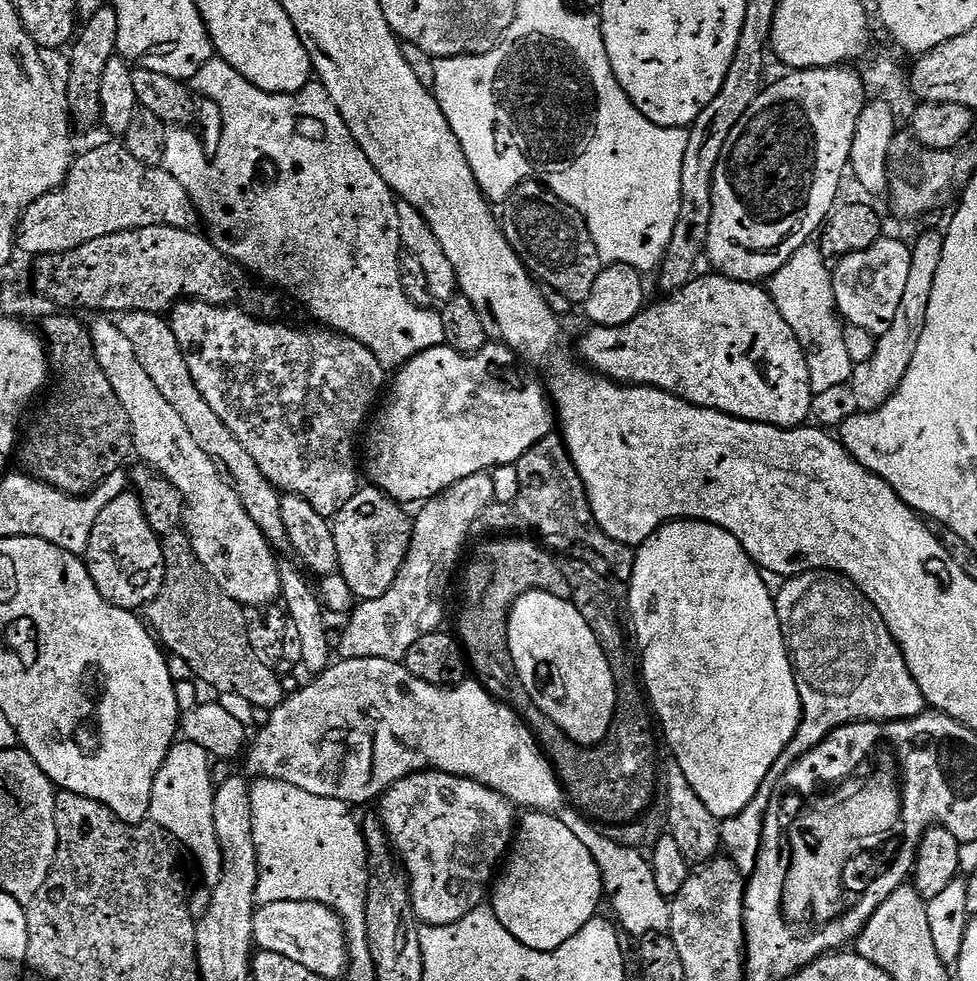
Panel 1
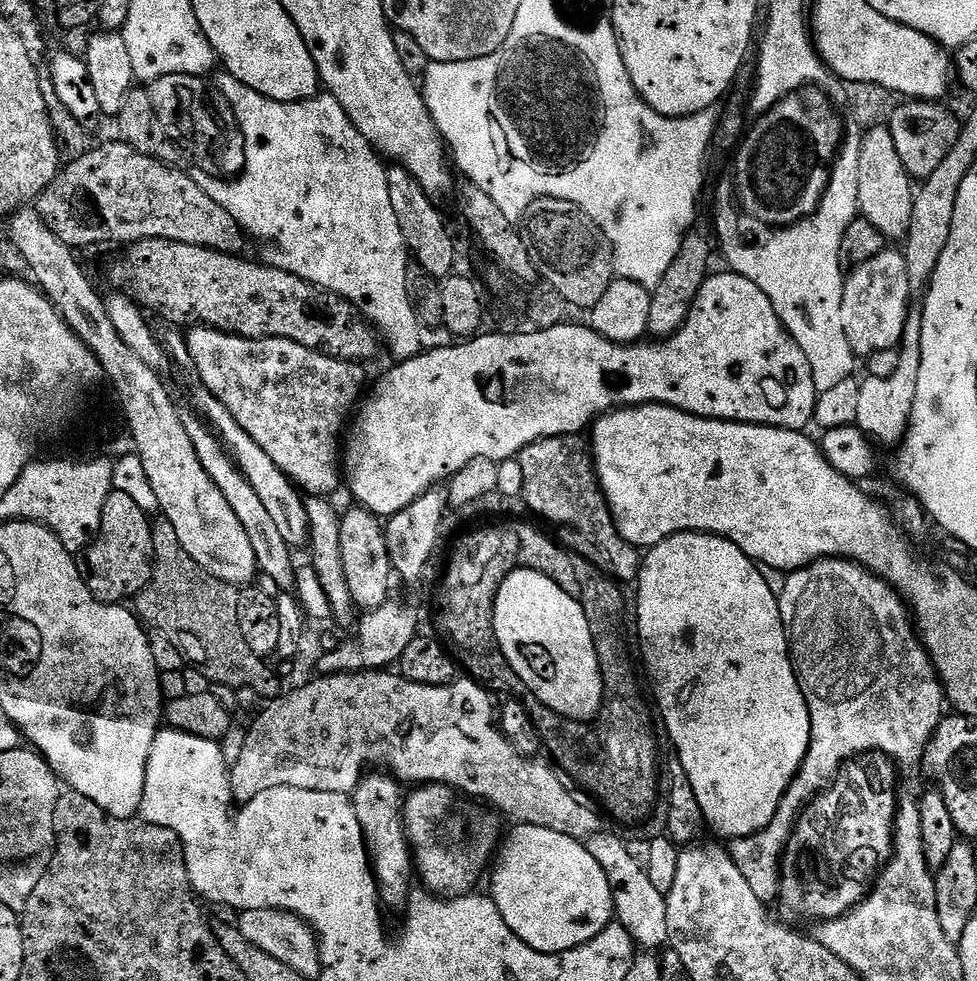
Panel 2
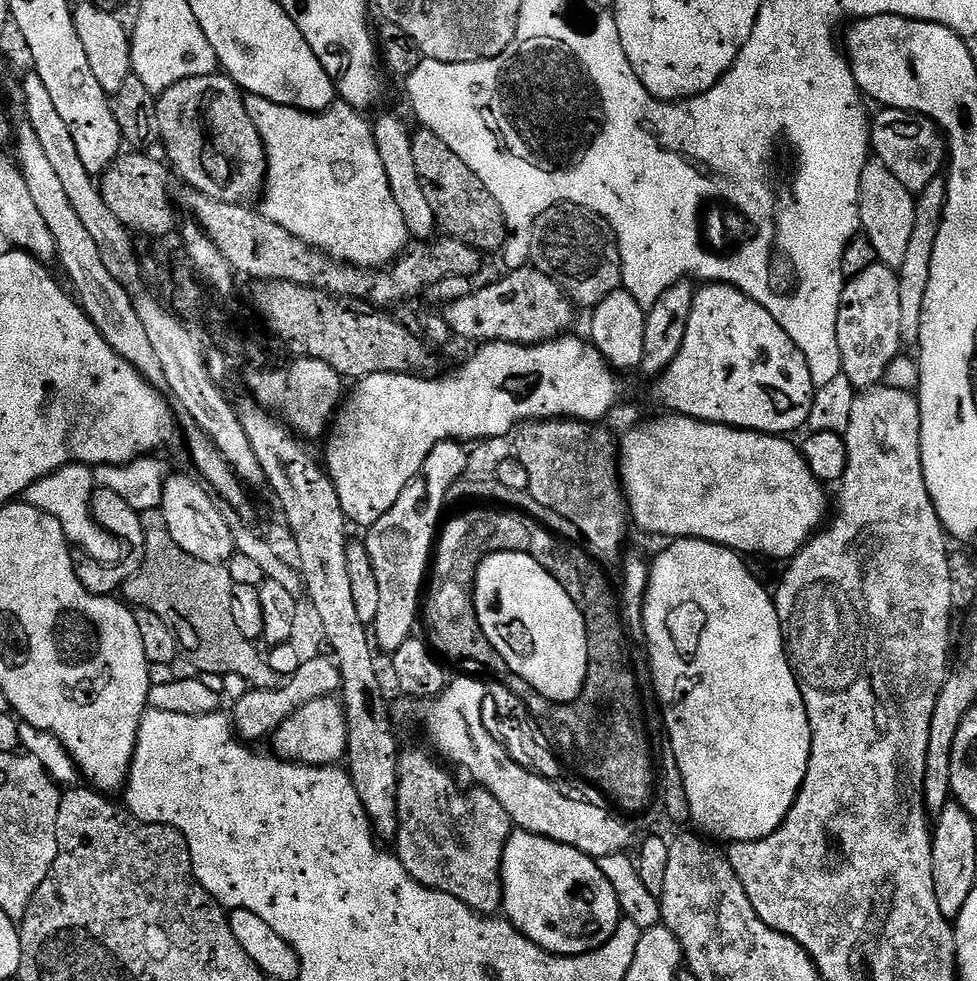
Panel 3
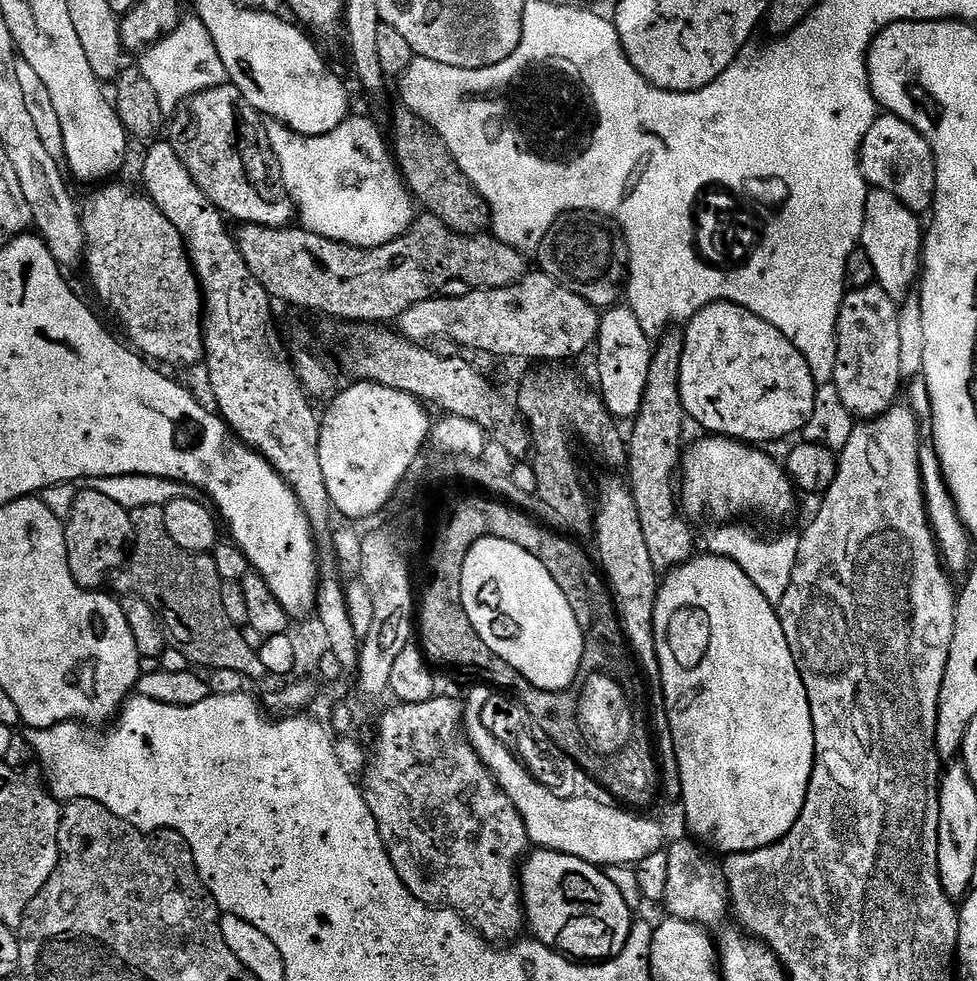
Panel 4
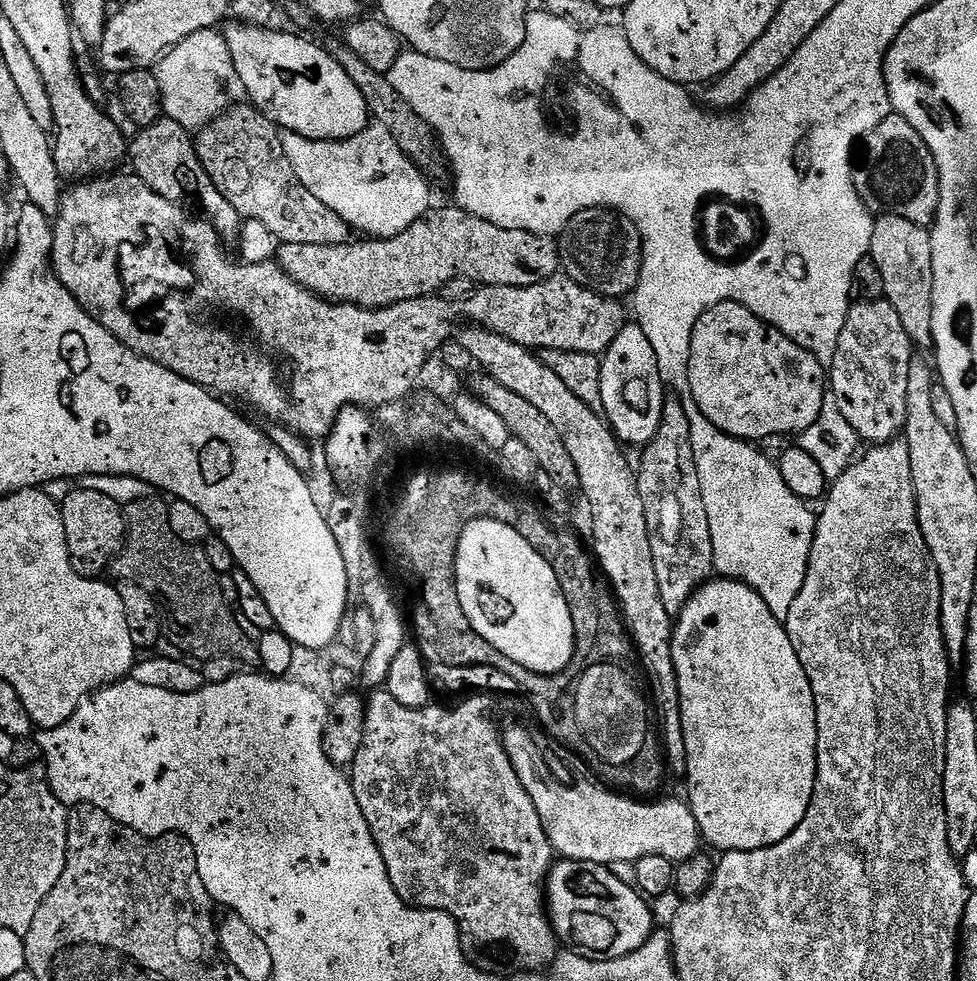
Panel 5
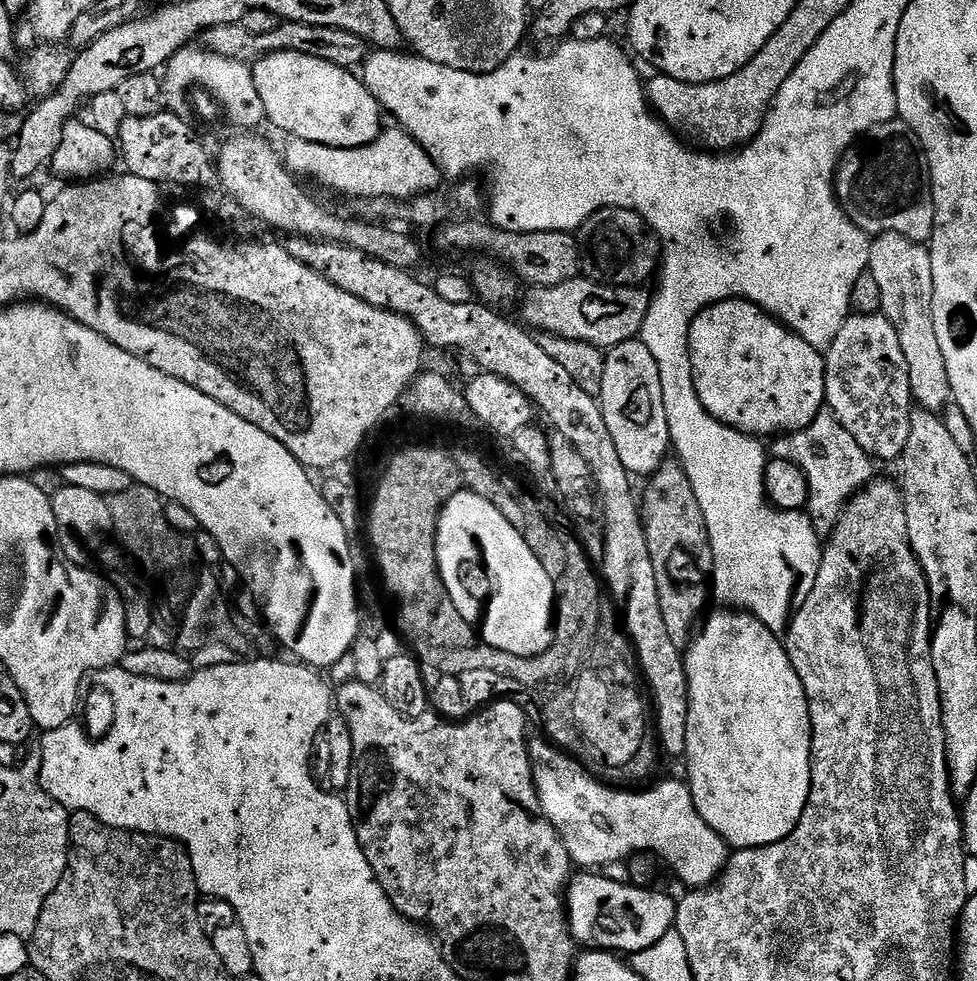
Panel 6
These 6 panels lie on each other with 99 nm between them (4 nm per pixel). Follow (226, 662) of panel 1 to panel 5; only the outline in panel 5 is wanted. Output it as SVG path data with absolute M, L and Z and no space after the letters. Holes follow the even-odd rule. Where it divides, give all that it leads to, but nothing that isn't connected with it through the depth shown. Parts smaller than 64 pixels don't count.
M150 494L138 502L130 502L124 508L124 545L116 559L112 561L111 575L116 575L117 581L134 583L153 596L153 602L157 604L162 617L163 631L167 638L169 636L172 639L177 653L183 654L193 661L198 660L196 662L229 656L241 666L259 665L257 641L252 636L248 637L240 629L241 621L236 616L237 621L232 617L233 609L222 600L222 591L219 589L221 573L212 565L211 558L203 552L205 549L201 545L182 542L174 534L174 530L170 530L168 504L160 501L159 498L161 499L159 495Z

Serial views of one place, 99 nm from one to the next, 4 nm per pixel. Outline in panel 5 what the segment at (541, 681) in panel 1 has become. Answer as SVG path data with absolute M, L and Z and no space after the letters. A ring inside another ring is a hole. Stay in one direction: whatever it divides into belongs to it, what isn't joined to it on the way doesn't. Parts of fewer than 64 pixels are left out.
M470 520L467 521L460 528L458 535L456 537L456 556L455 556L455 565L454 565L454 575L455 575L455 587L459 589L458 592L458 600L464 604L466 618L472 619L472 625L475 628L480 628L480 632L484 636L488 636L490 643L496 644L497 646L503 646L504 652L508 652L512 655L512 657L517 662L519 668L525 668L526 670L530 670L531 672L536 673L537 676L555 676L560 673L560 664L564 664L564 660L568 660L568 644L572 644L572 640L568 640L568 636L572 636L572 628L568 628L568 620L564 620L564 612L560 612L560 607L556 604L556 588L552 588L552 572L548 572L548 568L544 568L544 557L540 554L539 551L533 545L529 543L529 541L525 538L525 536L515 528L515 526L511 524L503 524L502 522L498 522L497 520Z

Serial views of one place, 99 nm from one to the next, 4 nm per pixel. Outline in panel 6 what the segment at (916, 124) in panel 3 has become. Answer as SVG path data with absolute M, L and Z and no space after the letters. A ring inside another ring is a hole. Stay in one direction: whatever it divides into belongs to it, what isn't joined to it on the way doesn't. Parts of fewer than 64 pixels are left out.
M903 123L883 124L865 132L840 159L834 183L841 208L865 236L875 238L893 232L914 244L927 245L931 241L932 185L922 163L922 153Z

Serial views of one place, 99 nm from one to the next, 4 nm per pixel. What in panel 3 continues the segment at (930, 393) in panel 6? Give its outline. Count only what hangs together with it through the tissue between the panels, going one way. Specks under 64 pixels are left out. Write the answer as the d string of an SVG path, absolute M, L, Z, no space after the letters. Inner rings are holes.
M869 159L868 165L862 170L862 182L860 183L860 227L863 235L868 237L870 246L874 246L874 254L877 261L887 268L899 270L903 260L906 258L906 249L910 243L910 237L914 231L914 214L916 213L916 196L886 170L886 166L879 160Z

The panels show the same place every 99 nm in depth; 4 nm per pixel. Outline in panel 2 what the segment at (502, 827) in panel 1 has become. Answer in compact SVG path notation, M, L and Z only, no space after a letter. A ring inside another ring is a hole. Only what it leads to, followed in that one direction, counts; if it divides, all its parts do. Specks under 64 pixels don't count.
M422 784L413 787L404 801L404 828L408 831L408 843L414 849L419 879L420 876L424 879L423 887L427 891L441 898L475 893L484 867L486 872L498 848L497 817L472 816L467 832L462 826L463 818L456 816L456 799L457 793L447 784Z

